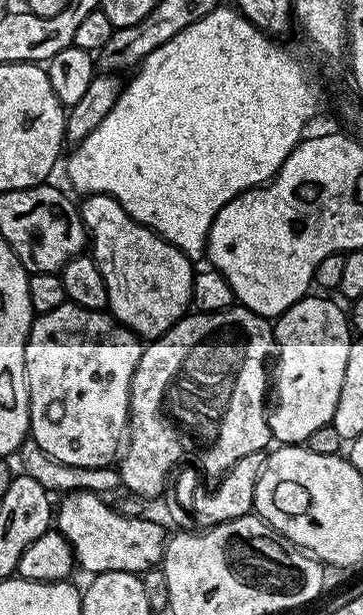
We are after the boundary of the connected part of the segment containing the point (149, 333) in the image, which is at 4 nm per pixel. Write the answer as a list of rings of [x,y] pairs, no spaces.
[[[89,194],[79,203],[80,218],[90,239],[90,257],[98,264],[106,280],[108,310],[121,326],[128,327],[141,339],[160,338],[178,319],[183,318],[192,300],[194,266],[177,246],[171,246],[156,231],[134,220],[109,194]]]

